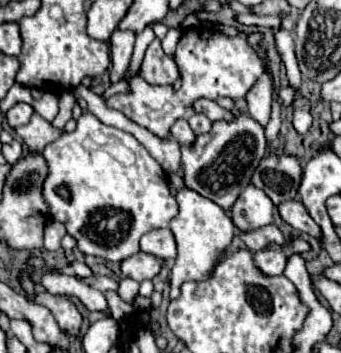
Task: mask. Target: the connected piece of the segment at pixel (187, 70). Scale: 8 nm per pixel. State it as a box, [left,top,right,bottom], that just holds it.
[106,27,264,139]

